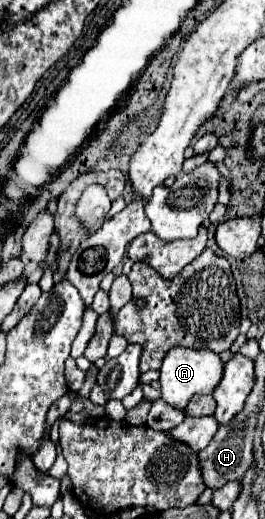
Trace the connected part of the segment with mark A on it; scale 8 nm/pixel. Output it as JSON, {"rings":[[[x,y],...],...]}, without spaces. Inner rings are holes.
{"rings":[[[172,348],[162,362],[160,368],[160,392],[162,400],[176,406],[186,408],[194,394],[212,394],[216,384],[220,382],[224,370],[224,362],[212,350],[194,350],[194,348]]]}

